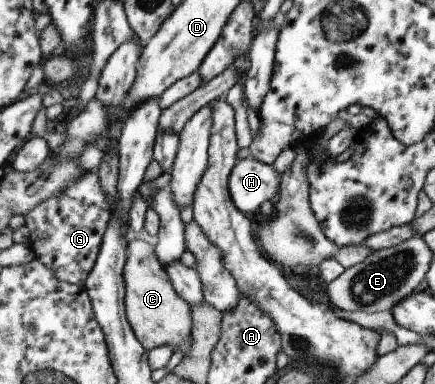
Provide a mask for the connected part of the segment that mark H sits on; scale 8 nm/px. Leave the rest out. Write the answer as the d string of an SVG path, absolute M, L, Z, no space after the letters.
M253 156L241 159L229 178L233 202L241 212L258 219L261 204L276 201L281 180L281 174L272 165Z

